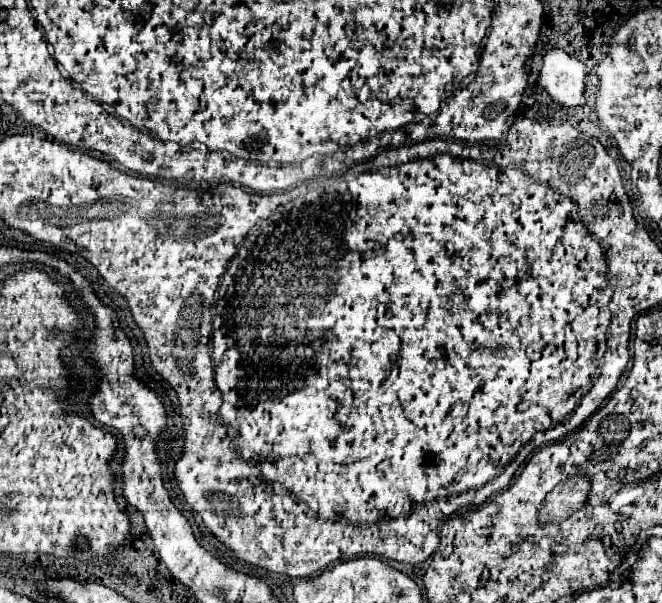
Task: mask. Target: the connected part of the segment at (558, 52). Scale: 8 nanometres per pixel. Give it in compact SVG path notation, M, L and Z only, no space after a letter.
M550 49L544 55L540 83L554 101L566 107L586 105L586 67L562 49Z

